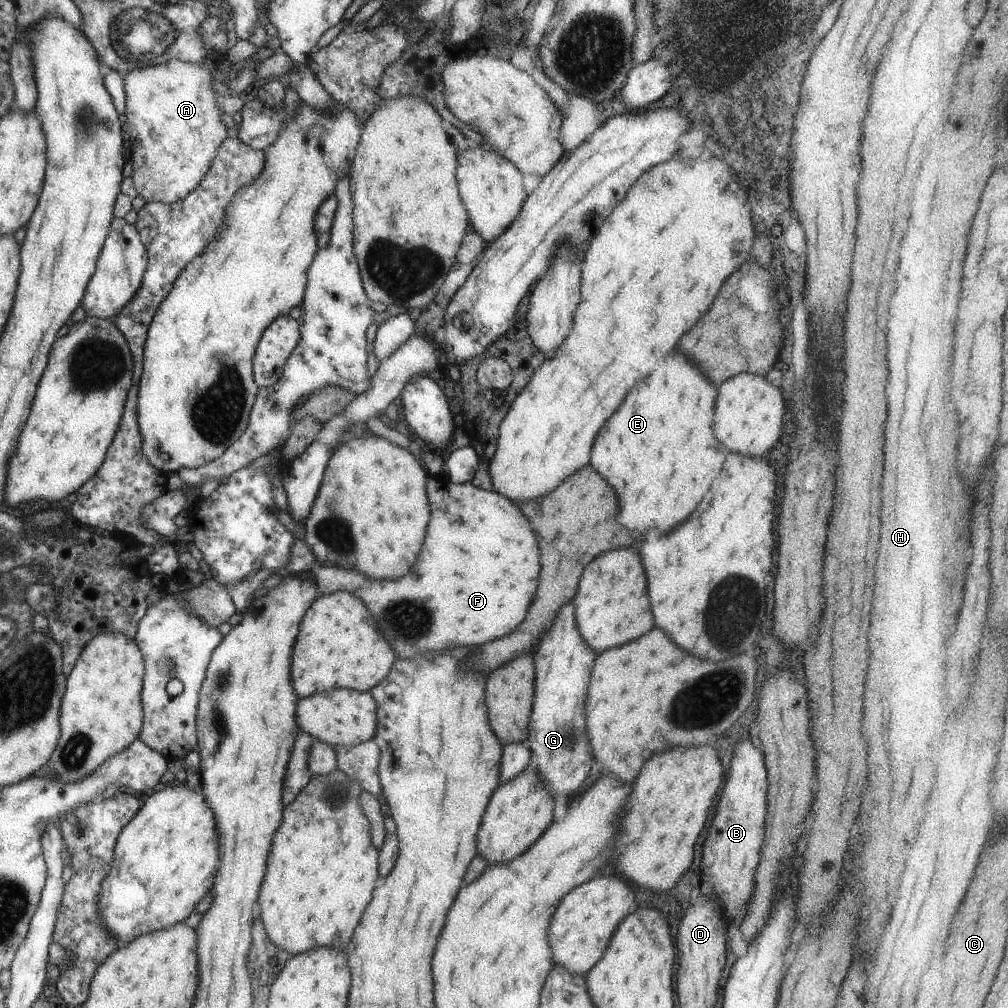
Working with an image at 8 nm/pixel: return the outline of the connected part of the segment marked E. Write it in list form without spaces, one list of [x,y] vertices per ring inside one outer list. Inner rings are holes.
[[[669,354],[665,358],[662,358],[657,362],[657,366],[653,369],[653,372],[649,376],[645,376],[645,380],[641,380],[639,384],[630,392],[627,392],[625,400],[621,402],[619,408],[613,413],[613,416],[609,417],[609,420],[600,426],[596,432],[594,442],[590,448],[590,462],[589,464],[595,468],[599,476],[606,480],[606,483],[611,486],[617,500],[619,500],[619,516],[617,516],[617,522],[625,528],[631,530],[633,536],[641,536],[647,528],[657,528],[659,532],[667,532],[671,530],[675,524],[679,524],[683,518],[689,516],[689,512],[693,512],[693,508],[699,504],[699,500],[703,498],[705,490],[709,488],[709,484],[715,480],[717,472],[721,470],[721,464],[723,464],[723,458],[725,458],[725,450],[721,448],[721,445],[713,438],[713,429],[711,428],[711,416],[713,413],[713,404],[715,401],[715,386],[705,380],[701,376],[700,372],[697,372],[697,368],[694,368],[693,364],[689,362],[682,354]]]

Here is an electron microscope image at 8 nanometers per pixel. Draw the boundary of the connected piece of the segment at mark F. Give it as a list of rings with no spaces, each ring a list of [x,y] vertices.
[[[429,476],[426,482],[431,520],[421,546],[421,564],[415,574],[379,580],[355,571],[315,563],[305,572],[314,580],[319,596],[345,591],[361,599],[374,616],[379,632],[393,647],[397,659],[410,659],[417,652],[439,652],[453,646],[481,646],[509,634],[525,618],[527,606],[537,588],[537,540],[529,522],[521,516],[518,504],[515,506],[515,502],[509,502],[499,493],[475,487],[470,482],[452,483],[442,476]]]

